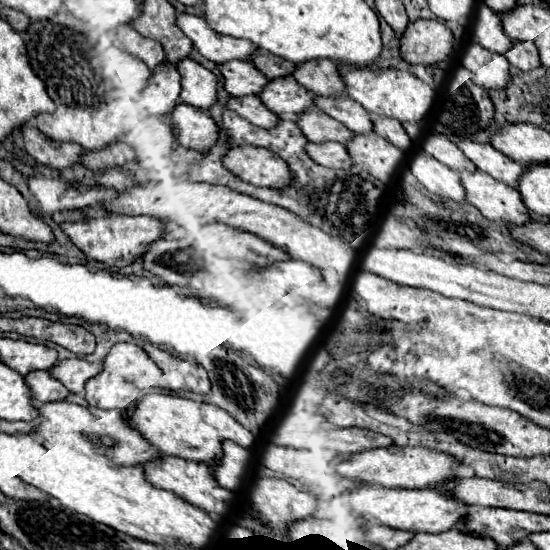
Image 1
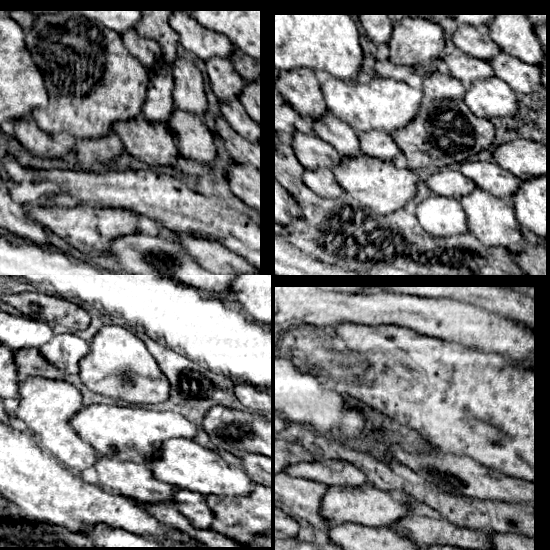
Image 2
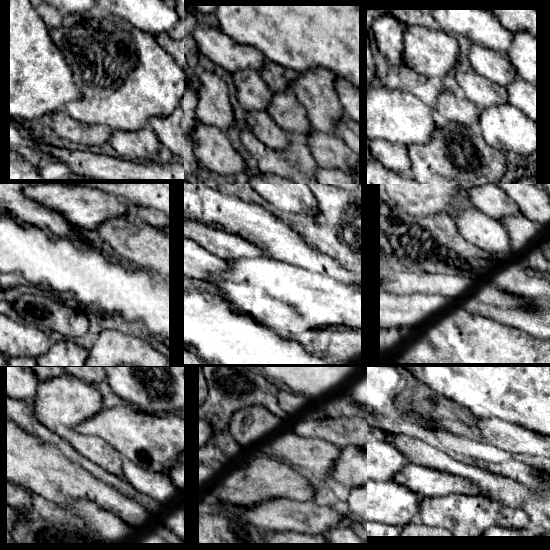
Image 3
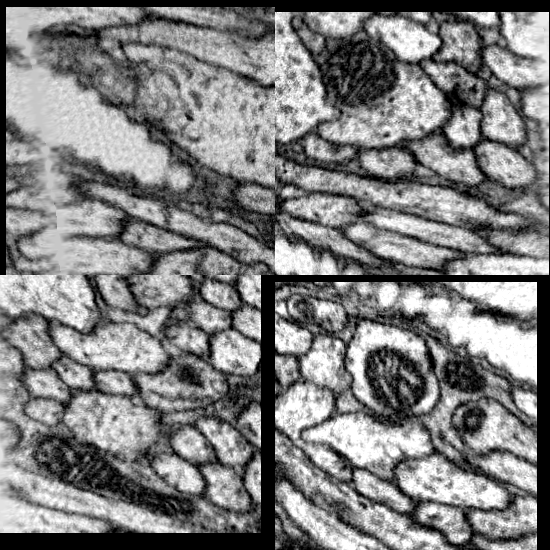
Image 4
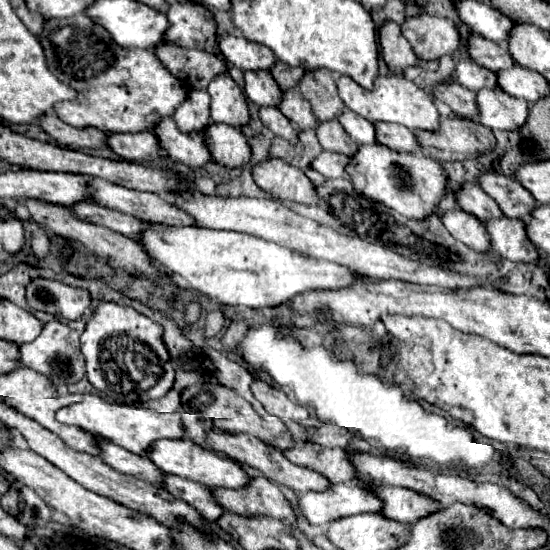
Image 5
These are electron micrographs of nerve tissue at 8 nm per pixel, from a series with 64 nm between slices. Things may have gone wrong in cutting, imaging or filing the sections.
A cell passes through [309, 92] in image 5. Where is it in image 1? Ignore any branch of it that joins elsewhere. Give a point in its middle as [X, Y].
[321, 78]

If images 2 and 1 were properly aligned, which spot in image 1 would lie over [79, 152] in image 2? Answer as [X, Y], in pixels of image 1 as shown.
[93, 165]

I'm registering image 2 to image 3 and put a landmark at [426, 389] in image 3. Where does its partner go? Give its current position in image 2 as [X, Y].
[414, 437]

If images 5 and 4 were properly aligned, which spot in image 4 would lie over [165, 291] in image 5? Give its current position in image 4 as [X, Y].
[429, 301]

